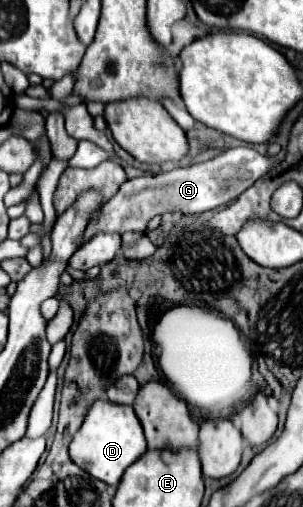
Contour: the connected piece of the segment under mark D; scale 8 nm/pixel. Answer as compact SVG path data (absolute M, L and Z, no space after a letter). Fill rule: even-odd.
M95 401L91 405L81 429L75 433L69 445L71 459L89 475L111 487L119 485L125 469L131 463L135 463L141 455L145 455L145 451L147 451L145 435L133 407L117 405L111 401Z

